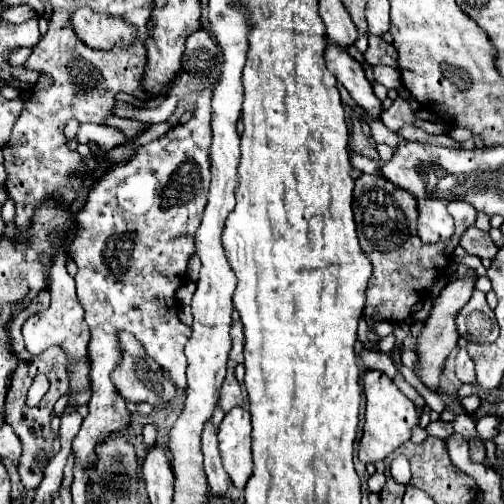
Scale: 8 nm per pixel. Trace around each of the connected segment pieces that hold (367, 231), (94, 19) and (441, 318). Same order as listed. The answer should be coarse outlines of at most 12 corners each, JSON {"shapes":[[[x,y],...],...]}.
{"shapes":[[[356,179],[354,219],[374,267],[364,315],[400,323],[450,253],[416,233],[416,197]],[[78,7],[70,23],[92,49],[128,47],[138,37],[130,21]],[[476,279],[450,281],[418,337],[418,377],[434,389],[458,343],[454,317]]]}

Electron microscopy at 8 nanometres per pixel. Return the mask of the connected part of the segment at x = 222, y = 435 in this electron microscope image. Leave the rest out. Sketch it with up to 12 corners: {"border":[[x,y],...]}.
{"border":[[226,413],[218,429],[224,469],[242,489],[252,475],[250,413]]}

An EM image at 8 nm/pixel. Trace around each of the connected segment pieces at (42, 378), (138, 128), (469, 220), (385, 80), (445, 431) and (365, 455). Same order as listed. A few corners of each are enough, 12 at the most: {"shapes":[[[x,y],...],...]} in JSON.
{"shapes":[[[38,375],[28,391],[26,403],[36,407],[48,391],[46,375]],[[116,116],[106,125],[120,129],[128,138],[136,137],[146,129],[140,121]],[[452,201],[456,245],[460,235],[474,225],[476,209],[466,201]],[[384,65],[374,66],[374,81],[386,89],[402,85],[400,71]],[[432,421],[426,429],[431,436],[447,440],[454,433],[452,424]],[[380,371],[364,375],[358,459],[378,463],[420,425],[416,405]]]}

